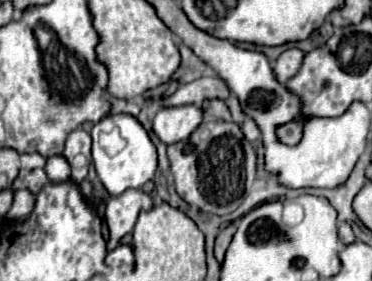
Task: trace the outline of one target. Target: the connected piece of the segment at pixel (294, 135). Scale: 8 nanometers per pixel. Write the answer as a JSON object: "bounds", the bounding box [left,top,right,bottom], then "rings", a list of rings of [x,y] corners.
{"bounds":[279,121,301,145],"rings":[[[293,121],[293,123],[289,123],[289,125],[279,127],[279,139],[285,141],[287,145],[299,143],[299,139],[301,139],[301,125]]]}

